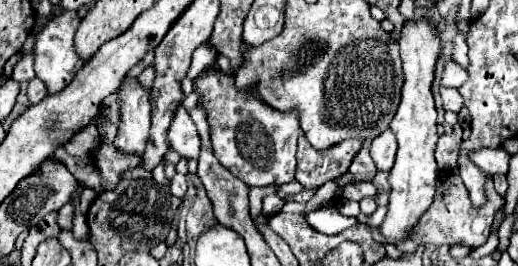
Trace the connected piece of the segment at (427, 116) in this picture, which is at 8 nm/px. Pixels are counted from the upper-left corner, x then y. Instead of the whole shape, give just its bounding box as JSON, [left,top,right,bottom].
[380,18,442,244]

